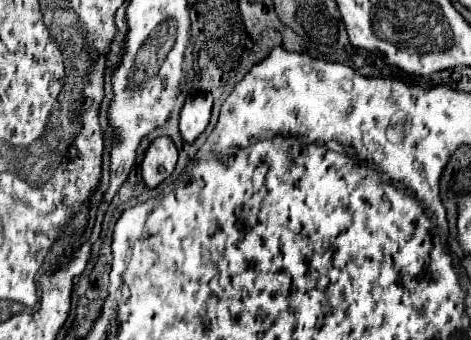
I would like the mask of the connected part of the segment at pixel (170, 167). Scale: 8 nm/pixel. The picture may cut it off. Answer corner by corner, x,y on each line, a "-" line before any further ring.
170,138
154,140
154,144
146,150
144,162
140,166
144,184
148,188
156,188
174,172
176,160
178,160
178,150

